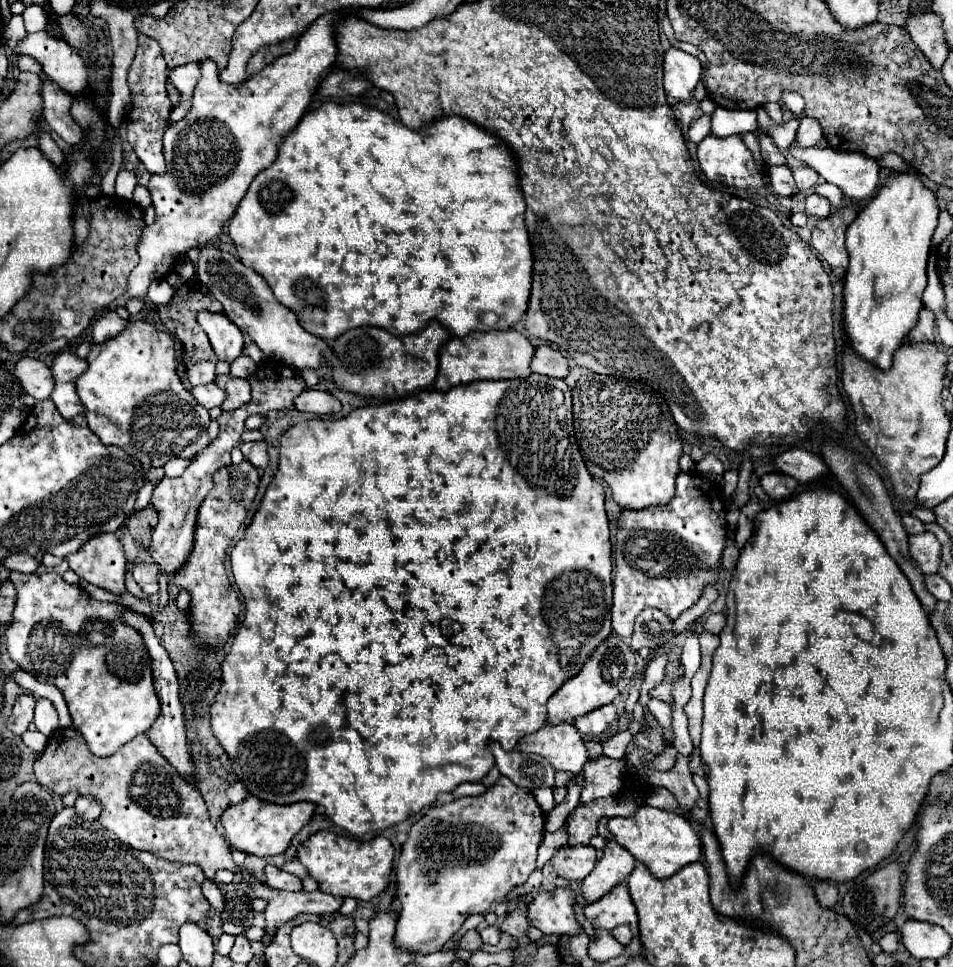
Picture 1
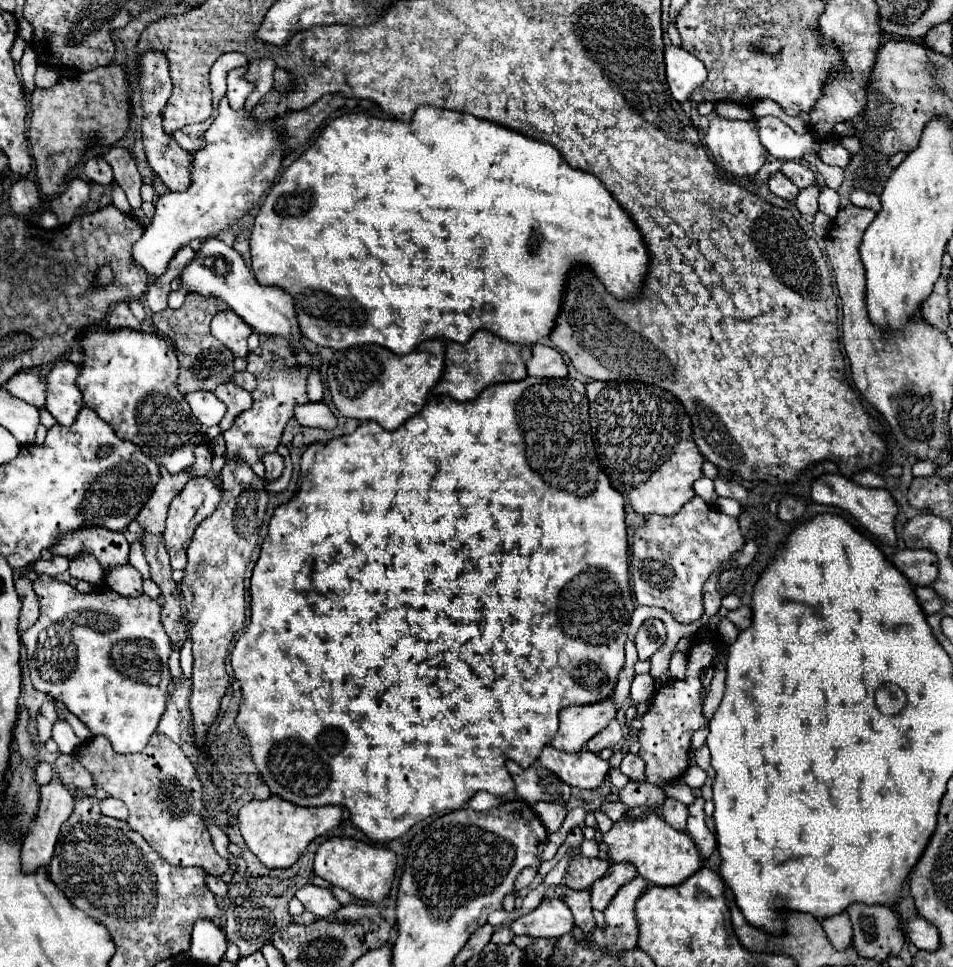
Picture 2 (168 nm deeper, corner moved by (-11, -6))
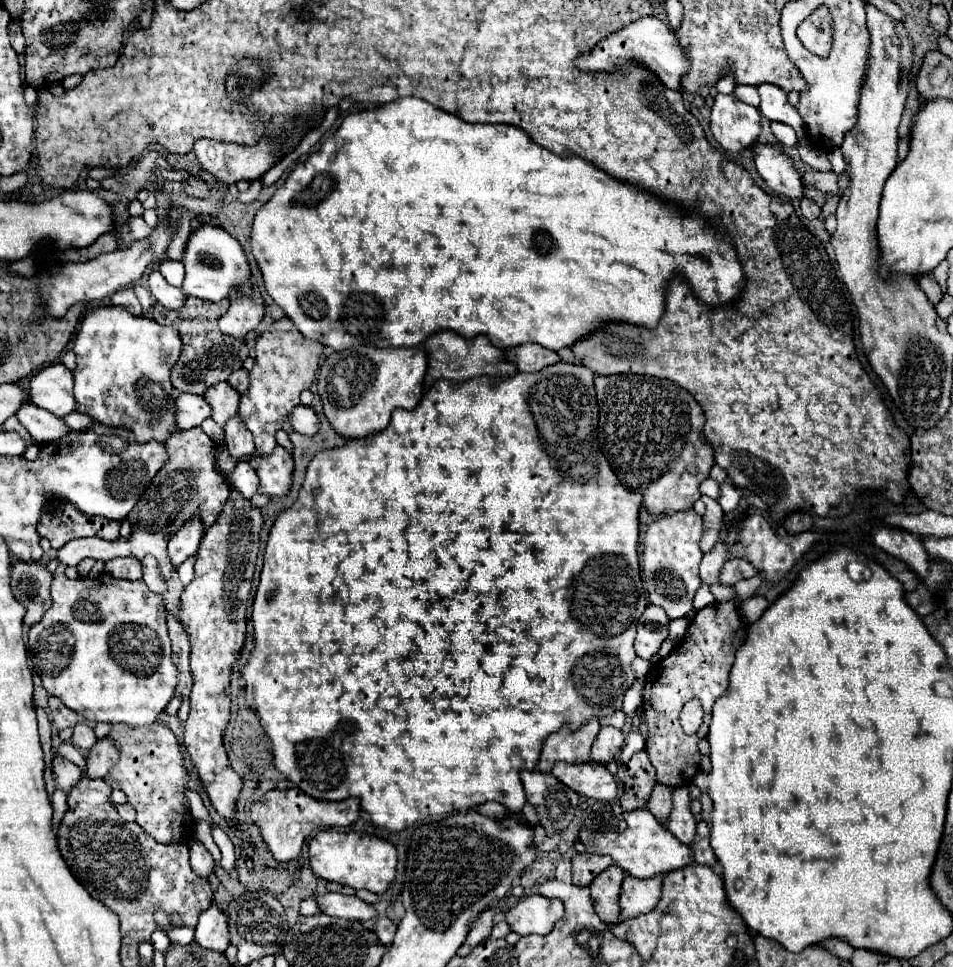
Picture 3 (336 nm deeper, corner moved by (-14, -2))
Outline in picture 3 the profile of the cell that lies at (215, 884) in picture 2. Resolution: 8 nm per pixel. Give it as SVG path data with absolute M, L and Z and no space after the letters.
M191 839L189 843L191 843L191 867L193 867L193 871L195 871L199 877L207 879L207 877L215 871L215 861L213 861L211 853L203 847L201 841Z

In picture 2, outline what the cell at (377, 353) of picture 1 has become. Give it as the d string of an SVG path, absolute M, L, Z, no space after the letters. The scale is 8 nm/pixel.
M438 339L420 343L408 355L394 355L378 345L362 345L336 351L328 365L328 387L338 415L358 421L376 421L388 431L416 415L426 401L428 391L444 371L444 345Z

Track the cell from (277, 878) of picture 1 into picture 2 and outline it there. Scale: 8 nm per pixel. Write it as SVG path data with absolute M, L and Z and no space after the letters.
M314 885L302 887L296 893L296 897L304 903L306 911L310 911L316 917L334 915L342 907L330 889L320 889L320 887L314 887Z

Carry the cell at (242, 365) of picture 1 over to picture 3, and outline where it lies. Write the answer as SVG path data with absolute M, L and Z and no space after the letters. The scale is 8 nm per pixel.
M237 369L237 371L233 371L231 377L229 377L229 385L231 385L235 391L245 393L247 387L249 387L249 373L247 373L247 369Z

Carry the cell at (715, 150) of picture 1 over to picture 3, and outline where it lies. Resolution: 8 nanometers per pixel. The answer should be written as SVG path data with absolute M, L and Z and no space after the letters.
M717 95L709 127L715 141L727 153L743 153L755 147L761 135L761 113L757 107L741 103L733 95Z

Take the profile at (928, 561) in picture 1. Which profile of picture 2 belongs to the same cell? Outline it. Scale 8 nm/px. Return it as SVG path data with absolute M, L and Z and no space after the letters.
M902 549L894 553L890 561L914 587L928 587L932 585L932 579L936 579L936 557L932 551Z

